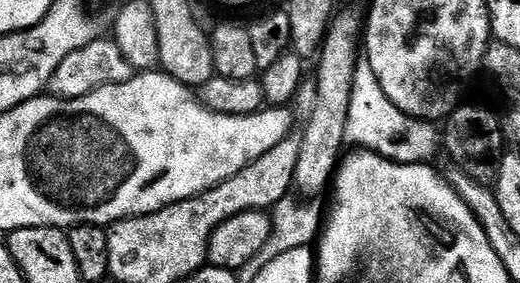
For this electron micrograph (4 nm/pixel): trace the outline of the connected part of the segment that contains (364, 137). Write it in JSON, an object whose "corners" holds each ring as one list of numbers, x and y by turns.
{"corners":[[363,64,351,79,351,99,347,112,346,141,352,147,372,150,390,162,422,162,431,160,439,150,439,130,434,121,413,118,387,99,370,66]]}

